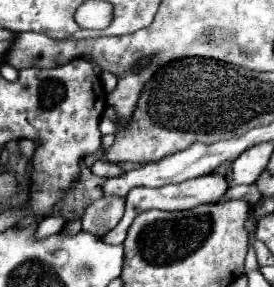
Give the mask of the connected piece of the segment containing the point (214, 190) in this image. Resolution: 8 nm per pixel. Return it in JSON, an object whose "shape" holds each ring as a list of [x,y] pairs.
{"shape":[[[206,174],[206,176],[198,176],[198,178],[192,178],[192,180],[186,180],[186,182],[180,182],[180,184],[168,184],[168,186],[162,186],[162,188],[132,188],[130,194],[126,196],[126,214],[124,218],[116,224],[116,228],[112,228],[108,232],[108,236],[104,236],[104,240],[108,244],[122,244],[124,238],[126,238],[126,228],[132,224],[132,220],[146,212],[146,210],[166,210],[166,212],[180,212],[180,210],[190,210],[198,204],[214,204],[216,200],[222,200],[226,192],[226,180],[222,174]]]}

